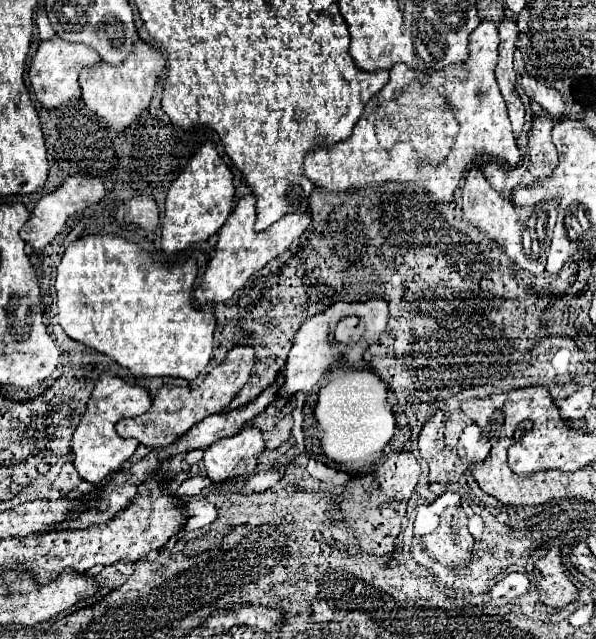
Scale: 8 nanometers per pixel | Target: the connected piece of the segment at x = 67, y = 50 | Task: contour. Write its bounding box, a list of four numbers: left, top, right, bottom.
[29,35,99,113]

